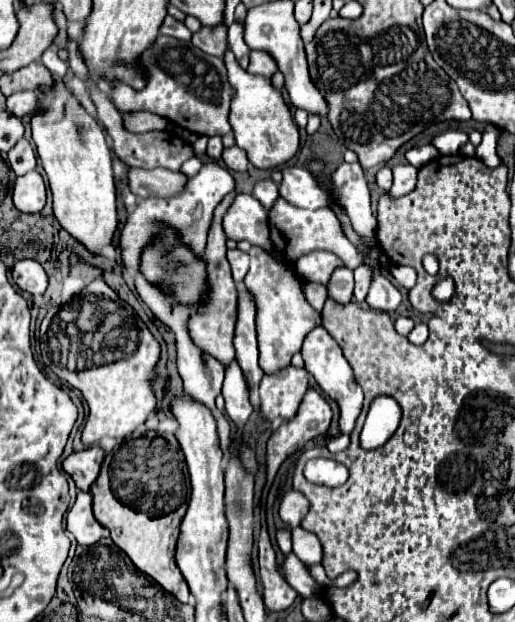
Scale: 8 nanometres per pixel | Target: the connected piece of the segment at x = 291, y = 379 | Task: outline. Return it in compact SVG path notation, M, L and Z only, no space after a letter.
M288 366L272 376L264 376L260 382L260 416L272 420L276 416L292 420L296 416L300 400L308 390L308 372Z

